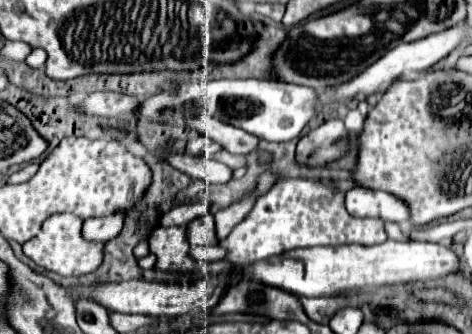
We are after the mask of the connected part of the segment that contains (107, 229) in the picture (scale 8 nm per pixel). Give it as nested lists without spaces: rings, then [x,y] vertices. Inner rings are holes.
[[[111,214],[111,216],[103,216],[103,218],[85,220],[81,234],[89,242],[107,244],[109,240],[113,240],[113,238],[117,238],[121,234],[121,228],[123,228],[121,214]]]

